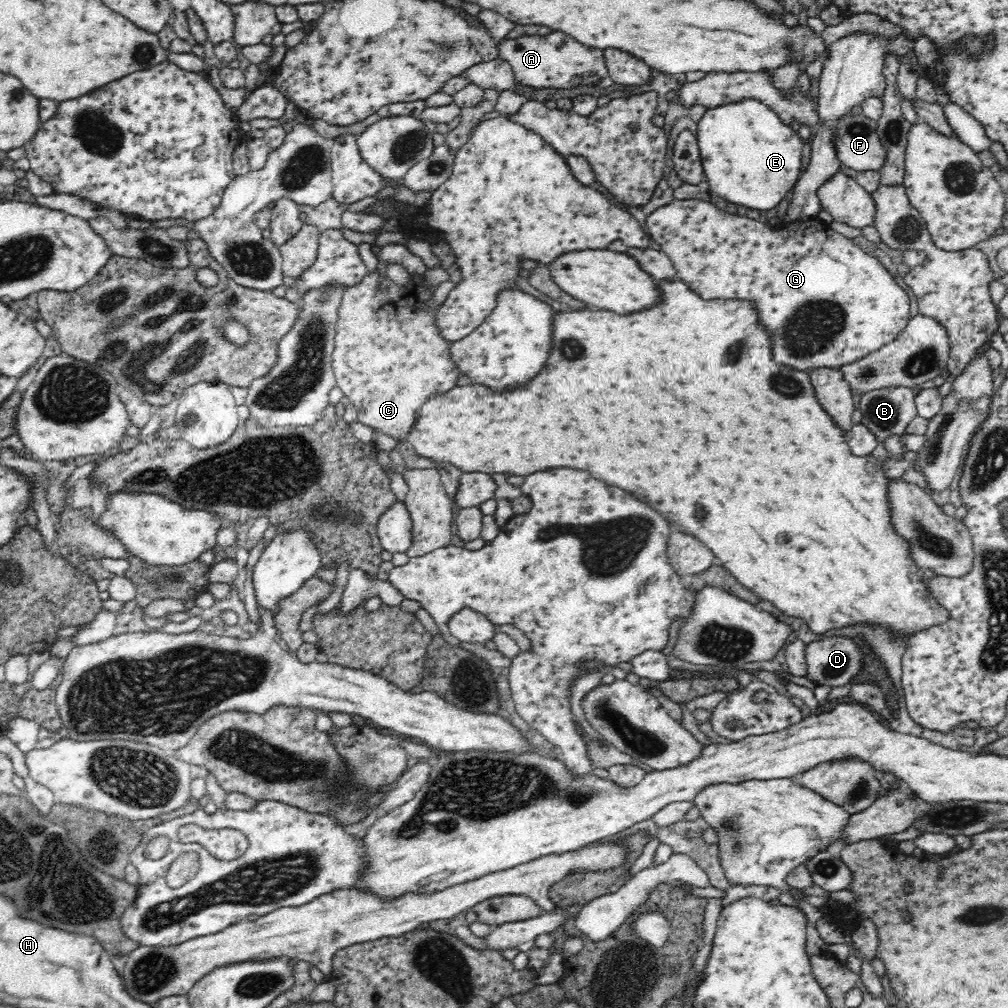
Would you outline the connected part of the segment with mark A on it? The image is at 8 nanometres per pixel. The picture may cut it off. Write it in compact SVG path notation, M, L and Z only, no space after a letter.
M554 30L545 35L524 35L497 41L498 57L509 64L513 80L534 89L572 89L582 84L599 84L609 76L604 51L578 42L573 36Z

